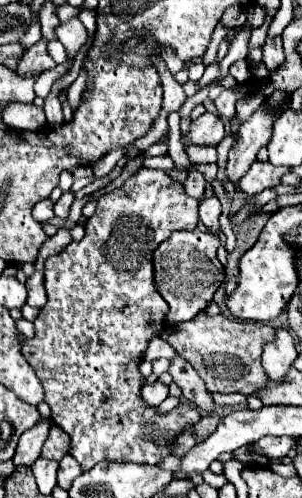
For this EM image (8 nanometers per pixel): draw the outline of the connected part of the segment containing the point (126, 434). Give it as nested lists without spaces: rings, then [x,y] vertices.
[[[139,169],[135,175],[131,175],[123,185],[121,189],[113,189],[105,195],[101,195],[97,199],[97,209],[95,209],[95,215],[87,219],[85,223],[85,237],[79,241],[79,243],[71,243],[67,245],[57,257],[49,257],[45,261],[45,289],[47,289],[47,305],[45,309],[39,313],[37,321],[35,321],[35,337],[33,339],[25,339],[23,341],[23,355],[25,359],[31,363],[31,367],[35,369],[37,377],[41,379],[41,385],[43,385],[43,391],[45,391],[45,403],[49,403],[51,407],[51,419],[57,427],[61,427],[69,437],[71,437],[71,449],[69,449],[69,455],[73,455],[79,463],[81,463],[81,469],[83,471],[89,471],[95,463],[103,461],[103,459],[109,459],[109,461],[125,461],[125,463],[147,463],[147,465],[159,465],[163,457],[171,455],[171,443],[183,435],[187,431],[187,427],[193,427],[195,423],[199,423],[201,415],[199,411],[195,411],[195,407],[191,407],[191,403],[181,403],[179,407],[175,407],[173,411],[169,413],[159,413],[157,407],[151,407],[143,401],[143,397],[139,395],[141,393],[141,387],[145,385],[145,375],[139,371],[139,365],[143,361],[143,353],[149,345],[149,341],[153,337],[157,337],[163,329],[165,329],[165,315],[169,311],[169,305],[165,303],[165,299],[159,295],[159,291],[155,289],[155,281],[153,281],[153,249],[159,247],[159,243],[167,241],[171,237],[173,231],[177,229],[195,229],[197,227],[197,207],[199,207],[199,201],[197,199],[191,199],[185,191],[183,191],[183,185],[177,183],[175,179],[171,179],[165,171],[153,171],[153,169]]]

